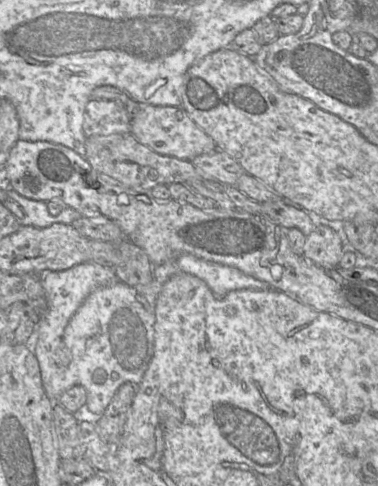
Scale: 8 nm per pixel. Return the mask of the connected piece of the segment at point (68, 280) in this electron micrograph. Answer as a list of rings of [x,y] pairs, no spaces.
[[[84,262],[75,265],[63,271],[49,271],[40,274],[41,285],[44,289],[47,300],[47,311],[40,320],[37,333],[38,339],[34,349],[34,355],[38,361],[41,379],[44,390],[48,398],[53,402],[58,402],[58,398],[63,394],[57,387],[64,387],[66,378],[75,376],[75,371],[79,370],[80,365],[76,365],[77,360],[72,357],[71,362],[67,366],[68,373],[64,367],[59,367],[54,359],[56,350],[60,347],[65,327],[69,323],[71,317],[81,306],[85,298],[95,289],[110,286],[118,282],[118,278],[113,272],[113,268],[104,268],[93,262]]]

